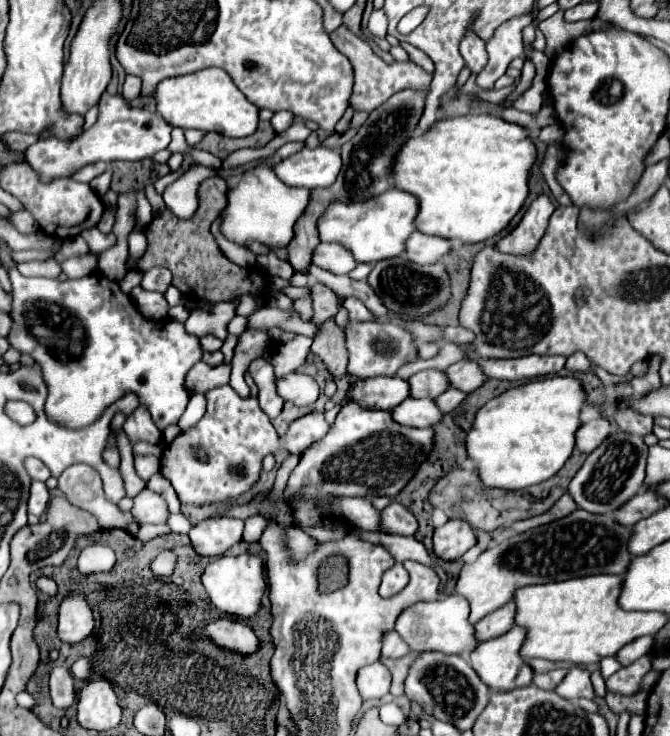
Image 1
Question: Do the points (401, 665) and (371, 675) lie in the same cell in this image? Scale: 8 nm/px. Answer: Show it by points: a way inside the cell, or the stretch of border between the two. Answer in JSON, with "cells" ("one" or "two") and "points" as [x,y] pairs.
{"cells":"two","points":[[381,659],[381,661],[383,661],[383,663],[386,665],[386,668],[391,672],[392,675],[392,683],[389,691],[389,696]]}

